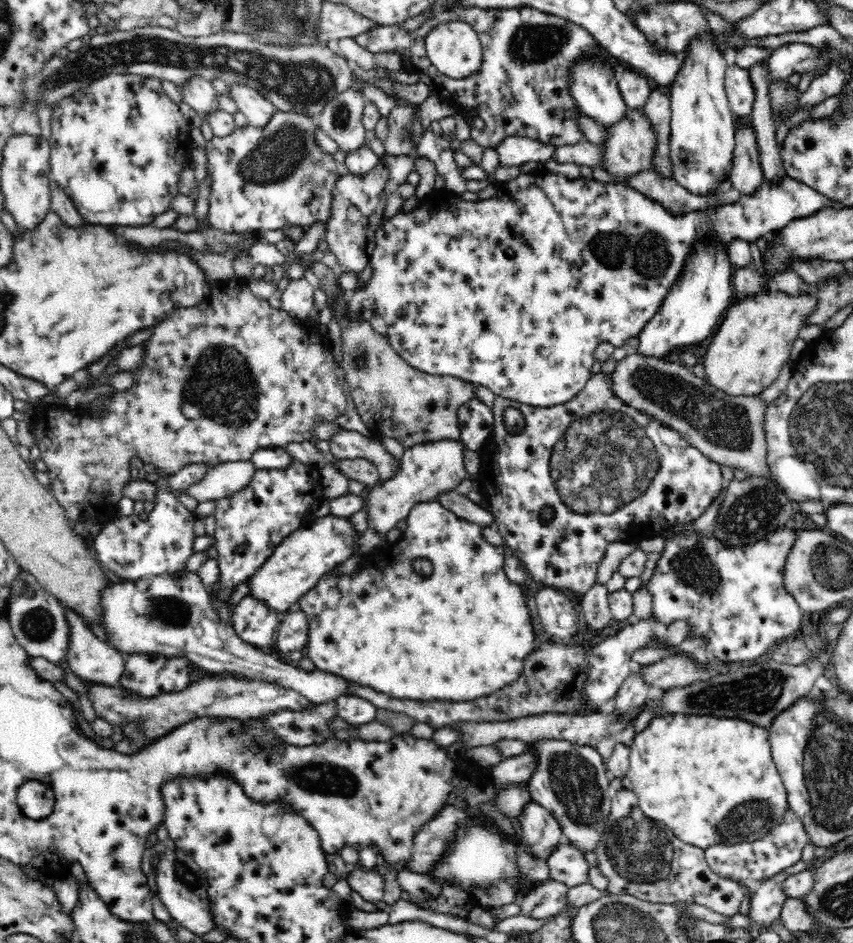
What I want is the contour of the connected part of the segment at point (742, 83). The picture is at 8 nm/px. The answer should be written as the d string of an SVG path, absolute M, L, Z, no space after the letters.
M737 65L728 66L724 81L729 108L734 116L751 115L754 105L754 87L750 81L749 70L739 68Z

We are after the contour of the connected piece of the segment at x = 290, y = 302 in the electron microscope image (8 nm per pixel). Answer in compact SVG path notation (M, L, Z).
M311 278L292 279L283 291L281 310L294 318L306 318L313 315L315 300L314 284Z

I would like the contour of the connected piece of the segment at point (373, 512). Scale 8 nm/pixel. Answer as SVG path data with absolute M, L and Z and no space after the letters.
M439 440L425 442L407 448L403 456L398 460L398 468L390 478L380 478L374 486L366 487L362 493L362 508L367 512L367 528L376 530L384 538L386 533L396 528L401 520L406 520L412 511L412 507L421 502L436 501L439 494L454 491L462 480L469 477L464 464L465 444L454 440Z

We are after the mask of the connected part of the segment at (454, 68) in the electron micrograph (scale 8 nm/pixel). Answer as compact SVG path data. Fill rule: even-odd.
M462 21L435 26L426 36L425 44L431 64L449 78L464 79L480 69L481 42Z

